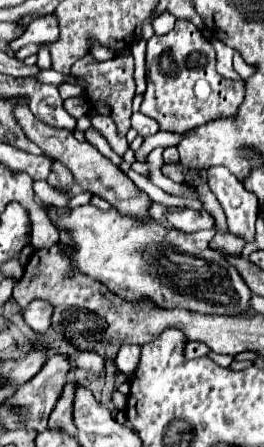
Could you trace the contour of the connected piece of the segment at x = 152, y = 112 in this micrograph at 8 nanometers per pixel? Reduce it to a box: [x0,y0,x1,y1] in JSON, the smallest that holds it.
[141,19,243,133]

